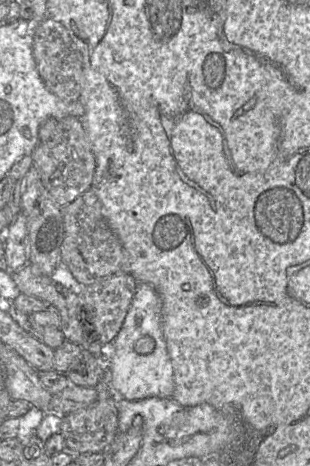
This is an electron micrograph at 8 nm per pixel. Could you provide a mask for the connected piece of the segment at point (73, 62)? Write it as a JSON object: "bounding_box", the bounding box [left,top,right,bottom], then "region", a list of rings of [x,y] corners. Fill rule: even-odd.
{"bounding_box":[32,17,83,102],"region":[[[46,17],[35,30],[32,52],[45,86],[65,102],[78,101],[82,91],[83,55],[73,34],[60,22]]]}

